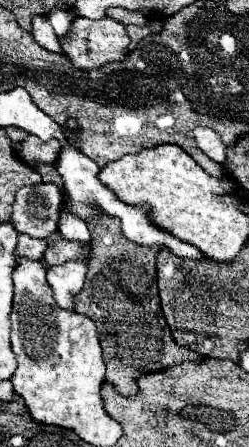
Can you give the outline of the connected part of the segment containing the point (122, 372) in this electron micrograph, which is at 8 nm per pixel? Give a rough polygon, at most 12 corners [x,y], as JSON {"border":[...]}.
{"border":[[112,216],[88,220],[76,312],[96,324],[106,380],[186,360],[160,310],[156,254]]}

